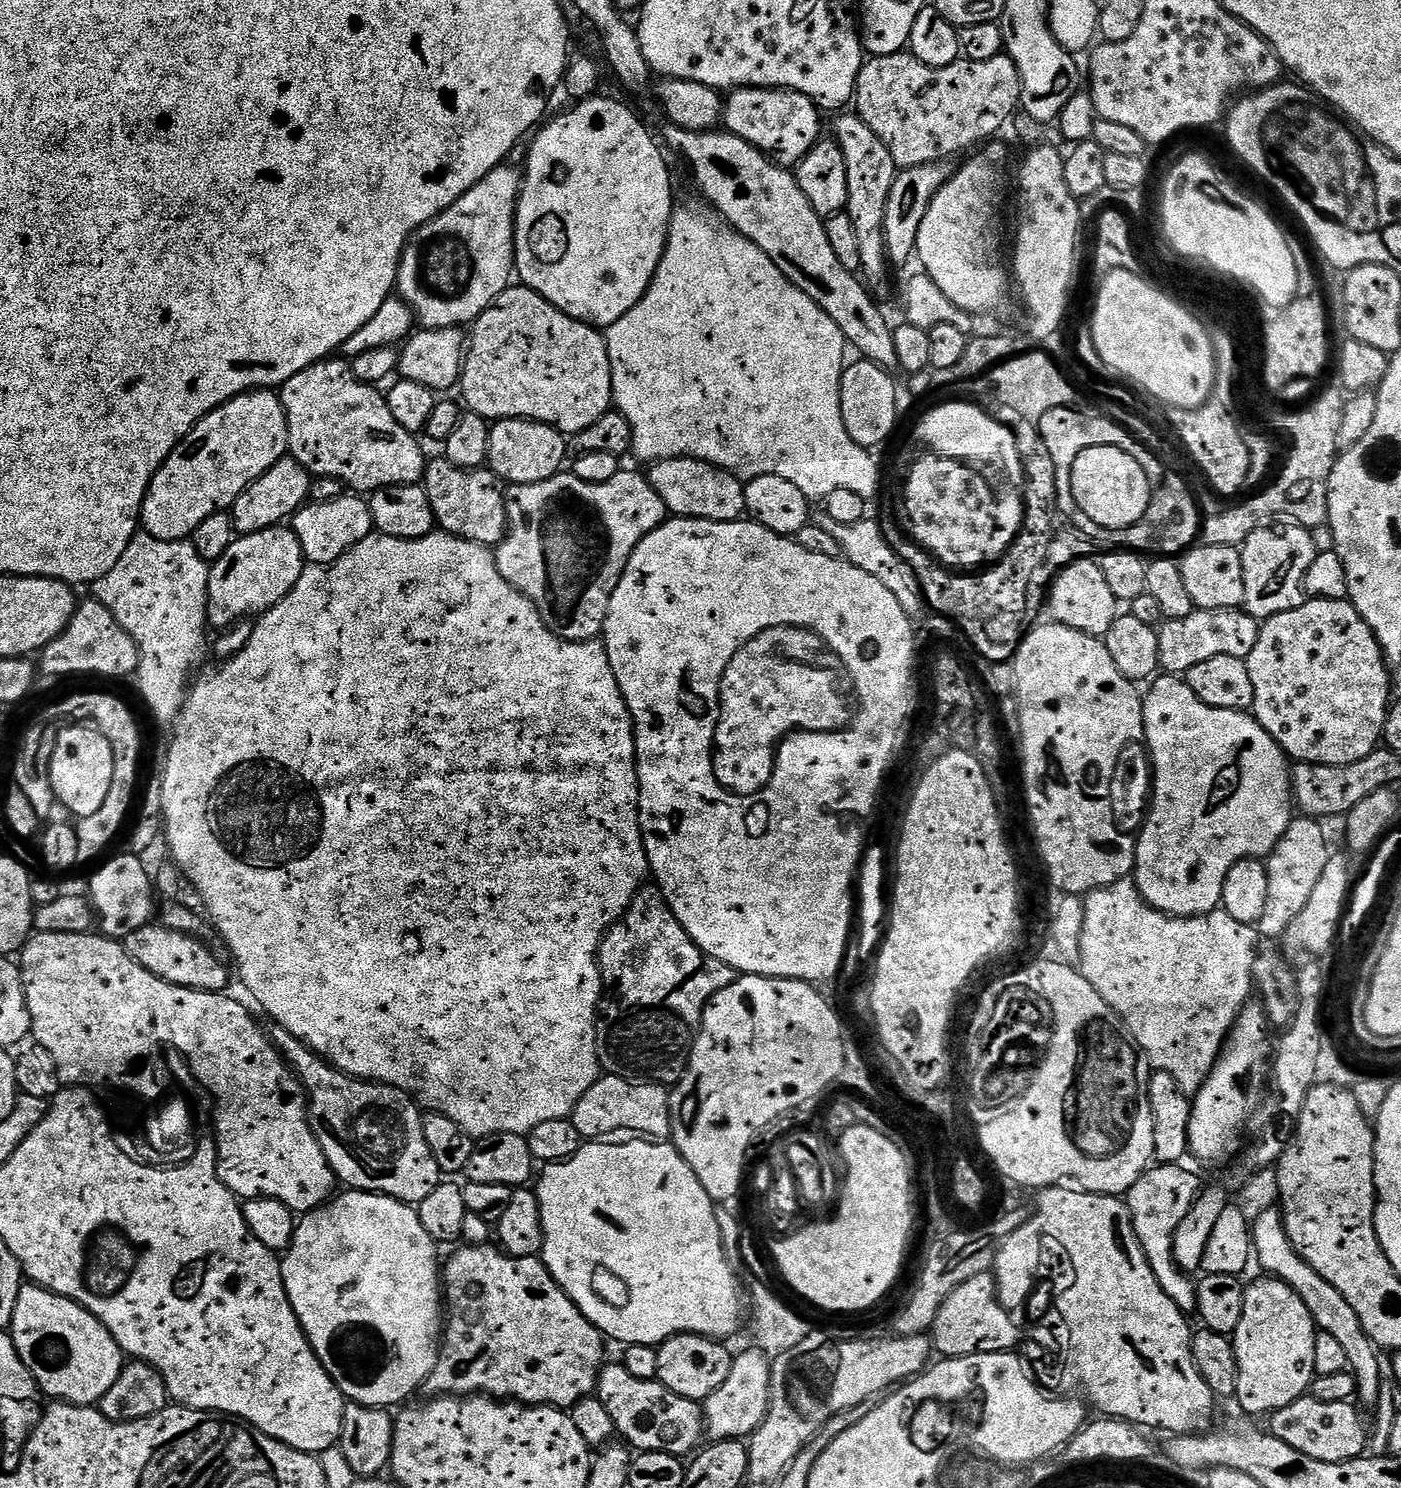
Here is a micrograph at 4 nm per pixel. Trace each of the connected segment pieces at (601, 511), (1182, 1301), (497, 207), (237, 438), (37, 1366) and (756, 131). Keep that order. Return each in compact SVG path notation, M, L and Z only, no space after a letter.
M622 470L618 474L614 474L614 478L610 478L610 482L598 482L597 484L582 482L582 478L571 474L557 474L550 477L549 480L533 484L508 484L504 501L508 515L508 532L501 544L495 545L494 548L498 570L502 574L502 578L506 578L506 582L510 582L510 586L514 586L523 596L535 602L542 622L546 622L549 630L555 636L559 636L561 640L595 640L603 633L606 610L610 606L614 586L618 586L618 582L626 570L626 562L630 562L630 554L634 554L638 542L642 542L642 538L646 538L646 534L650 534L670 516L662 498L658 498L658 494L654 494L654 486L650 486L648 477L643 471L628 472L628 470Z
M1156 1164L1149 1167L1134 1182L1134 1186L1126 1193L1128 1213L1134 1226L1134 1234L1140 1239L1144 1252L1148 1255L1150 1270L1154 1270L1154 1278L1158 1278L1158 1286L1162 1286L1162 1294L1178 1306L1186 1314L1195 1313L1197 1281L1189 1273L1182 1271L1174 1258L1174 1234L1178 1230L1178 1222L1186 1218L1201 1191L1202 1183L1191 1172L1180 1164Z
M508 167L486 174L454 206L409 236L400 256L395 291L411 306L421 329L471 325L513 283L516 199L520 196L522 172L519 167Z
M253 390L243 392L240 396L235 396L233 400L227 400L223 406L214 409L210 415L203 416L203 418L184 435L184 439L180 441L180 445L169 454L166 458L166 462L152 476L148 492L144 495L144 507L142 509L143 531L152 535L154 538L162 540L187 541L189 537L191 537L192 532L198 530L198 526L202 526L202 522L206 522L206 518L210 518L210 514L214 514L215 512L228 512L229 509L231 509L232 503L238 498L238 494L242 494L242 490L249 488L259 476L266 474L266 470L270 470L270 466L274 466L274 462L278 462L286 455L289 455L286 414L284 413L284 407L282 406L280 397L275 391Z
M31 1282L25 1283L18 1294L18 1306L14 1306L10 1335L22 1362L26 1362L37 1385L46 1395L52 1396L48 1398L56 1402L99 1405L100 1399L110 1390L110 1386L118 1382L118 1374L126 1363L126 1357L120 1351L118 1342L97 1316L87 1312L78 1302Z
M737 88L727 93L722 104L722 124L727 131L750 142L763 156L773 160L782 168L791 169L804 159L807 152L821 139L821 109L806 94L793 92L791 88Z

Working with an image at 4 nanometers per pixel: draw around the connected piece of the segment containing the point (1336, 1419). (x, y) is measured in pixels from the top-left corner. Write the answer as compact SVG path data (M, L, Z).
M1310 1394L1300 1396L1290 1406L1282 1406L1282 1410L1271 1413L1270 1431L1272 1435L1278 1437L1286 1446L1294 1446L1298 1454L1306 1454L1306 1458L1318 1458L1318 1462L1346 1462L1356 1460L1365 1455L1368 1444L1368 1428L1364 1425L1364 1420L1360 1417L1361 1409L1352 1400L1346 1402L1318 1402Z

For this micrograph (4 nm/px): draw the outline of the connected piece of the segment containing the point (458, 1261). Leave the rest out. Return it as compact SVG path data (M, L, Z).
M491 1243L469 1244L456 1250L449 1260L447 1257L442 1268L446 1327L442 1332L440 1357L428 1379L427 1391L432 1391L433 1397L483 1394L561 1410L571 1410L579 1400L589 1399L597 1391L600 1369L606 1363L606 1340L561 1290L543 1259L510 1256Z

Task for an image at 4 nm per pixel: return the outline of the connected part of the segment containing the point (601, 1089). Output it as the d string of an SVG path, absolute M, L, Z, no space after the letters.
M601 1075L578 1102L570 1117L578 1134L588 1140L610 1138L614 1132L641 1132L641 1137L664 1142L672 1135L672 1119L665 1085L651 1082L633 1082L620 1076Z

